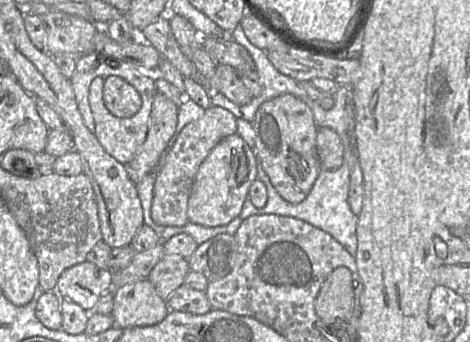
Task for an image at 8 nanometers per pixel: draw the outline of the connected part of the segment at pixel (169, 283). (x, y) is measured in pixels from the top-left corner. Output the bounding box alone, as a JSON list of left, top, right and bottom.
[147,255,189,301]

